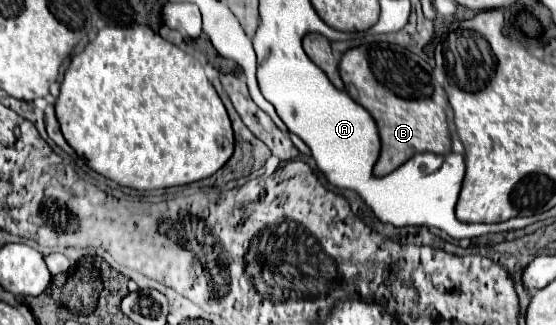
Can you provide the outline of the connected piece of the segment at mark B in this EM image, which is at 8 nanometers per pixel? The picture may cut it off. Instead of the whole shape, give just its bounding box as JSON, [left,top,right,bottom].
[339,44,451,176]

